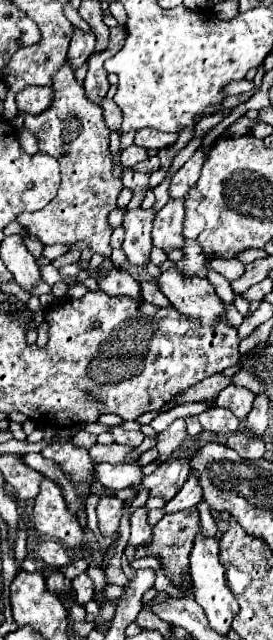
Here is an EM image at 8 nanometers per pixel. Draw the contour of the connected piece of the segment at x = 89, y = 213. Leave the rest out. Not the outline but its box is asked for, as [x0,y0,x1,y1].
[18,60,122,272]

